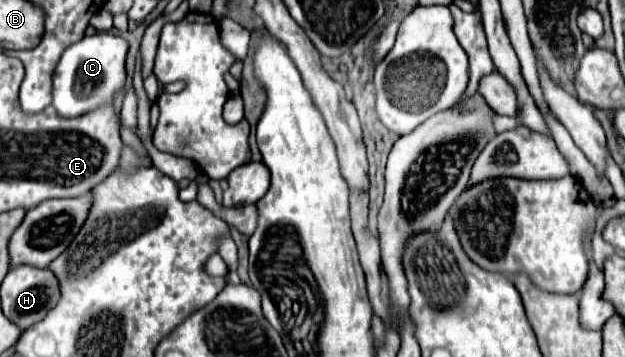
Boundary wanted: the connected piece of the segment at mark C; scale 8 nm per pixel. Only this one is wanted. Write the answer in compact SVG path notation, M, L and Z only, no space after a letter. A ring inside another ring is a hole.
M95 33L67 47L53 75L53 107L57 113L63 117L79 117L111 103L125 87L127 51L129 43L111 33Z

